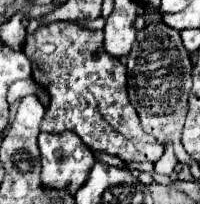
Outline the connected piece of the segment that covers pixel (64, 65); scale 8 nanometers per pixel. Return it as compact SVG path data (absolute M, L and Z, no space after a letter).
M54 21L28 35L22 51L36 67L32 79L50 95L50 107L40 125L42 131L74 131L90 149L106 151L122 161L156 163L162 157L164 147L140 127L126 93L126 67L104 51L102 31L82 29L70 21Z

